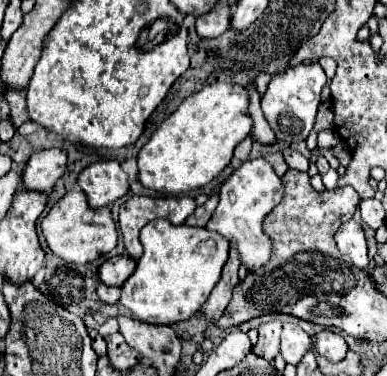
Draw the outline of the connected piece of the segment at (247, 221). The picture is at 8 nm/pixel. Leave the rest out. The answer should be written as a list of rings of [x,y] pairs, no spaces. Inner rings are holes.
[[[265,159],[245,161],[221,185],[219,205],[213,213],[213,217],[209,219],[207,229],[217,231],[223,237],[227,237],[239,249],[245,269],[255,271],[257,267],[263,267],[269,261],[271,245],[273,245],[273,241],[263,233],[261,221],[265,219],[265,215],[269,215],[269,211],[273,211],[275,205],[281,203],[281,199],[283,199],[281,179],[275,175],[273,167]]]

